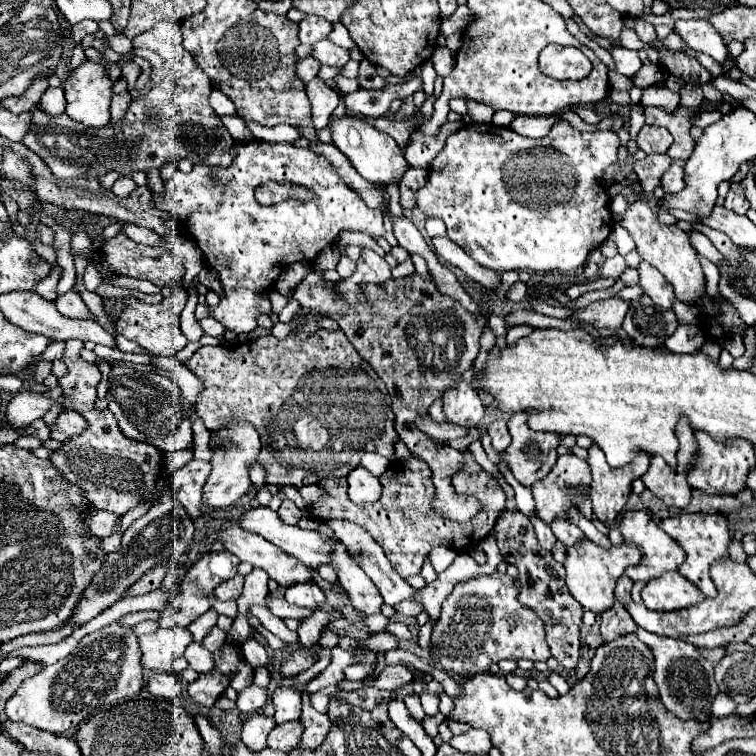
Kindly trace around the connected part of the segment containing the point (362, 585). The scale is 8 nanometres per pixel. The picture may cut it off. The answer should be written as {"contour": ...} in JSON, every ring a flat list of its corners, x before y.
{"contour":[[337,547,337,571,339,571,339,581,345,593,349,595,353,607,365,615,375,615,381,613,383,597,379,589,373,585,373,581,365,575,365,571,359,565,353,565,353,561,347,557,343,547]]}

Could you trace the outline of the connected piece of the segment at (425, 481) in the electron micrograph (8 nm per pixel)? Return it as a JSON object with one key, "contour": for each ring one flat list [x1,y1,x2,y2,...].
{"contour":[[468,449,463,454,466,464,459,473,453,476,452,484,457,492,467,492,476,497,485,508,469,523,449,521,431,509,432,471,425,461,421,461,417,457,399,459,399,461,395,461,395,465,389,465,389,469,379,479,381,487,383,487,383,495,377,503,355,505,353,501,349,501,345,479,329,477,329,479,319,481,319,485,327,491,327,495,313,503,313,507,315,507,313,515,323,521,325,519,347,519,347,521,359,523,383,547,387,559,391,561,393,569,401,577,417,575,421,571,423,559,437,545,445,545,449,549,463,551,463,553,473,551,493,531,498,513,505,508,505,491,489,473,473,461,473,455]]}

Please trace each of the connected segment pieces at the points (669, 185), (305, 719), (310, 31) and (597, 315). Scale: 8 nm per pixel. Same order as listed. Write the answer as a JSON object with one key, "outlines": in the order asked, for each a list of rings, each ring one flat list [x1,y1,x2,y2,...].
{"outlines":[[[673,163,661,177,661,187,665,193,677,193,683,189,683,181,681,181,681,165]],[[303,695,303,715,299,721,303,725,303,737,301,737,299,747,315,749,317,745,321,745,321,741,325,739,325,733,329,731,329,719,327,715,317,713,309,705,309,695]],[[307,15,301,23,299,23,299,43,305,43,305,45,313,45,321,39,327,37,327,33,331,31,331,23,325,21,323,17,313,17,313,15]],[[609,297,605,301,597,301,597,303,587,305,585,309,579,309,575,317,597,329,603,329,603,327,619,329,627,309,629,309,629,301,621,297]]]}

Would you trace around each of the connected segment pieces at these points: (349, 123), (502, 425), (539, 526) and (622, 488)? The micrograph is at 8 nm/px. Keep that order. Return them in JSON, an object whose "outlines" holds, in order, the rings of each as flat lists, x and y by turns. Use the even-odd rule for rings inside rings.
{"outlines":[[[345,117,341,121,331,121,329,127,333,131,333,145,337,145,337,149,345,153,345,157,353,163,357,173,367,181,381,183,383,187,391,183,399,183,403,173,409,169,409,163,405,161,403,151,397,147,395,139,389,137,387,133,377,131,361,117]],[[499,419,499,421,493,421,489,427,487,427,487,433,491,437,491,443,497,451,503,451,505,447,509,447,509,431,507,431,507,421,505,419]],[[533,517,531,519,533,521,533,527,535,527,535,533,537,533,537,539,539,539,539,545,543,547,543,549,547,549,547,551,553,551,553,545,557,543,557,537,553,535,553,531,551,531,551,527,549,525,545,525,539,517]],[[593,445,589,449,587,463,593,475,589,493,593,503,593,513,601,523,611,525,627,505,631,483,649,469,649,457,645,457,645,453,639,453,625,467,609,467,601,449]]]}

